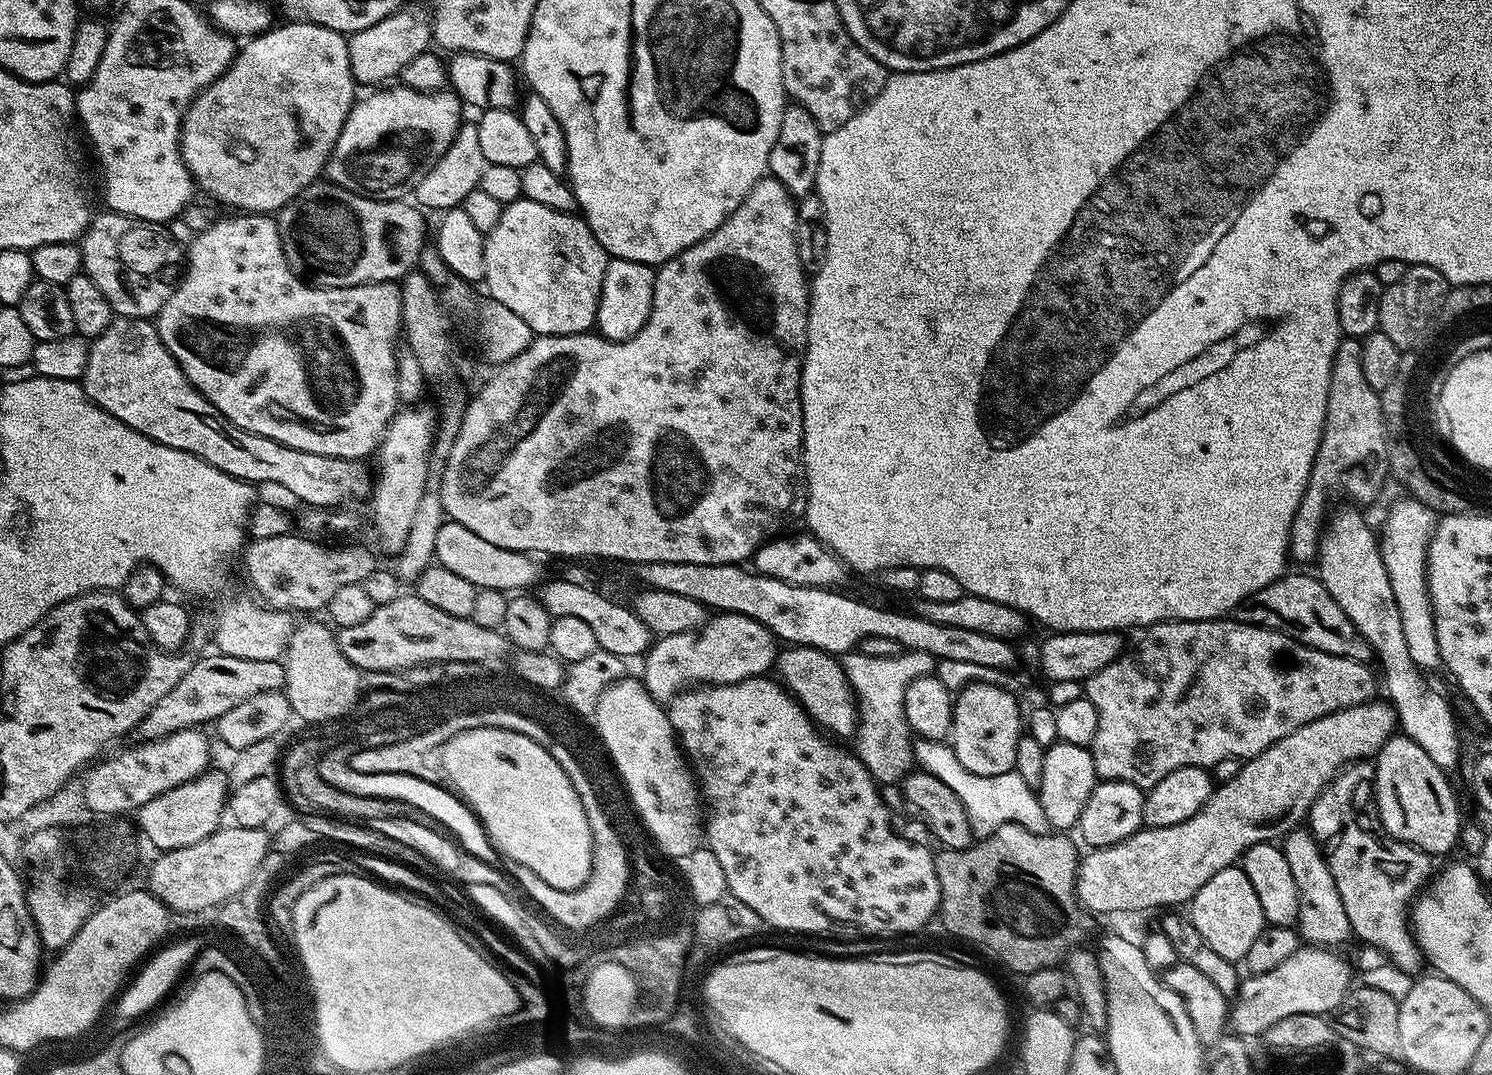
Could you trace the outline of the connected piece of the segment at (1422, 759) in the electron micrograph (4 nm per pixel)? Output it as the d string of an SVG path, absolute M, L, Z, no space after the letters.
M1394 734L1374 757L1376 805L1381 829L1391 839L1413 844L1433 858L1457 847L1462 819L1445 769L1434 766L1430 754L1403 734Z

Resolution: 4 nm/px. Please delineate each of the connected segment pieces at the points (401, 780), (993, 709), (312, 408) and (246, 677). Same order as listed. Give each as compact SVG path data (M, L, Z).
M338 747L321 755L320 773L326 782L330 782L330 786L338 786L338 790L346 790L346 794L358 794L360 797L377 796L383 800L401 799L403 802L410 802L411 805L426 810L432 817L438 818L467 855L469 852L470 855L477 856L488 868L496 868L500 860L502 861L501 853L489 840L488 833L485 832L475 812L460 799L459 795L453 794L447 787L439 788L436 782L411 776L407 770L400 770L400 772L389 770L385 776L356 776L356 772L348 772L348 768L344 768L344 759L338 755Z
M979 682L955 693L950 745L966 770L978 775L998 775L1015 769L1021 735L1022 713L1015 695L997 685Z
M240 214L240 215L237 215L237 217L238 217L238 218L237 218L237 220L220 220L220 221L218 221L218 222L217 222L217 224L212 224L212 225L210 225L210 226L209 226L209 228L204 228L204 229L202 229L202 230L201 230L201 232L200 232L200 233L198 233L198 234L197 234L197 236L196 236L196 237L194 237L194 238L193 238L193 240L192 240L192 245L190 245L190 246L189 246L189 245L187 245L187 248L186 248L186 267L185 267L185 268L184 268L184 269L183 269L183 272L182 272L182 275L181 275L181 277L180 277L180 279L179 279L179 281L178 281L178 283L177 283L177 286L176 286L176 288L175 288L175 289L174 289L174 291L172 291L172 296L171 296L171 297L170 297L170 299L169 299L169 300L167 300L167 301L166 301L166 303L165 303L165 304L164 304L164 305L163 305L163 306L162 306L162 310L161 310L161 311L160 311L160 314L159 314L159 316L157 316L157 317L155 317L155 320L154 320L154 323L155 323L155 325L156 325L156 329L158 329L158 331L159 331L159 332L160 332L160 337L161 337L161 338L162 338L162 342L163 342L163 343L164 343L164 345L165 345L165 346L166 346L166 350L170 350L170 354L171 354L171 355L172 355L172 356L173 356L173 358L174 358L174 359L175 359L175 360L176 360L176 361L177 361L177 362L178 362L178 366L179 366L179 367L180 367L180 369L181 369L181 370L182 370L182 374L186 374L186 378L187 378L187 379L188 379L188 381L190 381L190 382L191 382L191 384L192 384L192 385L194 385L194 387L196 387L196 389L198 389L198 391L199 391L199 392L201 392L201 394L203 394L203 396L204 396L204 397L205 397L205 398L206 398L206 399L208 399L208 401L210 401L210 402L211 402L211 403L212 403L212 405L214 405L214 407L215 407L215 408L216 408L216 409L218 409L218 410L219 410L219 411L220 411L220 413L221 413L221 414L222 414L222 415L224 415L224 416L225 416L225 417L226 417L226 418L230 418L230 422L234 422L234 426L238 426L238 427L239 427L239 428L241 428L241 429L242 429L242 430L246 430L246 431L247 431L247 432L253 432L253 433L254 433L254 434L262 434L262 438L274 438L274 442L282 442L282 443L283 443L283 444L285 444L285 445L286 445L286 446L290 446L290 447L291 447L291 448L293 448L293 449L294 449L294 450L302 450L302 451L303 451L303 452L309 452L309 453L310 453L310 454L322 454L322 455L323 455L323 456L341 456L341 457L342 457L342 458L346 458L346 459L347 459L347 460L364 460L364 459L365 459L365 458L368 458L368 455L370 455L370 454L371 454L371 452L372 452L372 455L373 455L373 453L375 453L375 452L376 452L376 451L377 451L377 449L379 449L379 446L380 446L380 442L381 442L381 440L383 440L383 438L384 438L384 436L385 436L385 435L386 435L386 433L387 433L387 432L388 432L388 426L389 426L389 424L391 424L391 423L392 423L392 418L393 418L393 416L395 416L395 415L396 415L396 413L397 413L397 411L398 411L398 405L399 405L399 404L400 404L400 399L399 399L399 398L398 398L398 378L397 378L397 377L396 377L396 354L397 354L397 351L398 351L398 343L397 343L397 344L396 344L396 338L397 338L397 342L398 342L398 337L399 337L399 336L400 336L400 335L401 335L401 332L402 332L402 323L401 323L401 321L400 321L400 320L401 320L401 318L402 318L402 294L401 294L401 293L400 293L400 286L399 286L399 283L396 283L396 282L393 282L393 281L390 281L390 280L387 280L387 281L386 281L386 282L378 282L378 283L377 283L377 284L363 284L363 285L362 285L362 286L350 286L350 287L349 287L349 288L318 288L318 287L315 287L315 286L313 286L313 285L311 285L311 284L309 284L309 283L308 283L308 281L306 281L306 280L302 280L302 279L300 279L300 277L298 277L298 276L296 276L296 275L295 275L295 274L294 274L294 270L290 270L290 266L289 266L289 265L288 265L288 263L287 263L287 262L286 262L286 254L285 254L285 253L284 253L284 251L283 251L283 250L282 250L282 242L281 242L281 241L280 241L280 231L279 231L279 230L278 230L278 226L277 226L277 225L276 225L276 220L275 220L275 219L273 219L273 217L272 217L272 216L271 216L271 215L268 215L268 214Z
M204 656L197 659L186 678L164 695L136 725L134 732L141 741L161 740L183 728L211 725L226 710L234 710L246 698L263 692L279 692L284 685L284 666L279 659L258 656Z

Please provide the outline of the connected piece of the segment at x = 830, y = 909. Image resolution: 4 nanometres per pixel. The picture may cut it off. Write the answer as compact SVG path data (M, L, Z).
M765 674L746 678L737 684L715 686L688 686L674 699L667 701L666 711L672 729L676 731L680 747L698 781L702 797L702 836L706 847L718 858L726 873L728 892L738 902L746 902L754 914L768 927L781 928L784 932L865 932L876 936L879 932L916 932L940 907L940 887L933 853L920 844L899 836L892 829L888 808L880 797L881 789L855 751L839 748L835 739L829 738L812 723L795 696L779 679Z

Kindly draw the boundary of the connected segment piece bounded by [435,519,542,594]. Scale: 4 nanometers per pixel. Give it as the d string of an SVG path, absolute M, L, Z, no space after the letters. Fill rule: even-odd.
M445 519L442 530L438 530L435 563L466 578L466 582L473 584L477 590L485 588L505 594L516 594L521 590L535 589L542 580L540 564L536 560L539 559L527 552L515 552L502 546L494 546L494 542L478 538L474 530L466 530L466 526L453 520Z

